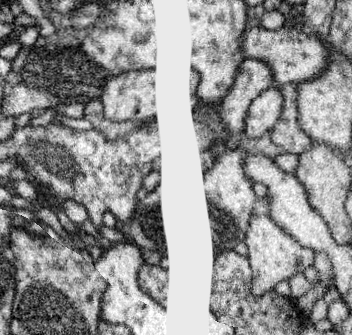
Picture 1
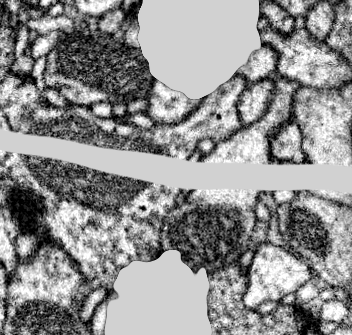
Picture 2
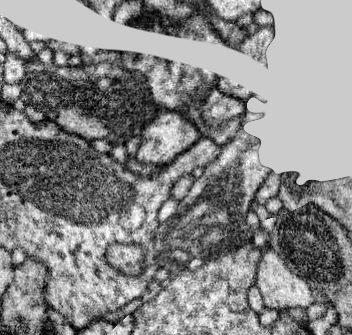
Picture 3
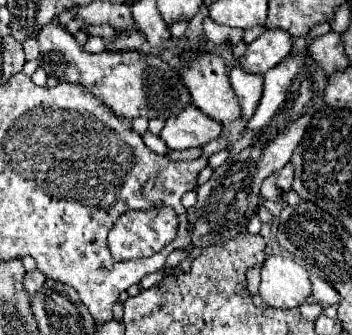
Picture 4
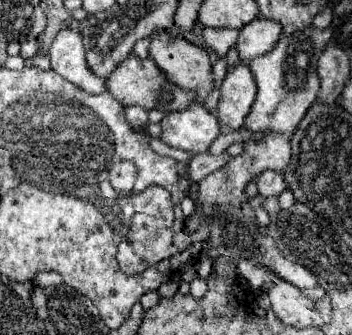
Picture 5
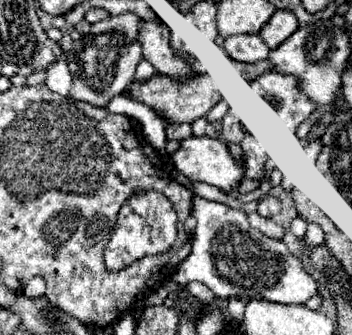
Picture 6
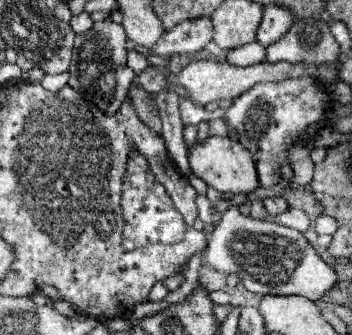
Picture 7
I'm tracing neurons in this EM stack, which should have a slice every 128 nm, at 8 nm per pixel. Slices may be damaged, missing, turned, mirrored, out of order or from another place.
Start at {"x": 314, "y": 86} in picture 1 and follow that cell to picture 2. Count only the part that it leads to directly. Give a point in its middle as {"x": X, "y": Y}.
{"x": 326, "y": 116}

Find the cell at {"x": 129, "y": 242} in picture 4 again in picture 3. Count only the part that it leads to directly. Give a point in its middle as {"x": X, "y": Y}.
{"x": 129, "y": 260}

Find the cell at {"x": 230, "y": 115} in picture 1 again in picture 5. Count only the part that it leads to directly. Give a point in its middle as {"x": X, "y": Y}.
{"x": 256, "y": 40}

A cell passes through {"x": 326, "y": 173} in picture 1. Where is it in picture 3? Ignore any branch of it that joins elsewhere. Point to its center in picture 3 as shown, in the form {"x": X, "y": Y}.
{"x": 313, "y": 246}

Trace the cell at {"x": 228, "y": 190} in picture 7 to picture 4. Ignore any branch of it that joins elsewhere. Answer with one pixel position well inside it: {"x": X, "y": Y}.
{"x": 192, "y": 128}

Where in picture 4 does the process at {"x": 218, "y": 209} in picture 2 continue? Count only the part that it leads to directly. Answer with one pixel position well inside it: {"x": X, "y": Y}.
{"x": 293, "y": 92}

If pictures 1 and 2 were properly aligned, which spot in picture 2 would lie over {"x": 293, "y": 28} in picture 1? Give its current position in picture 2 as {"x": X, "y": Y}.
{"x": 289, "y": 25}

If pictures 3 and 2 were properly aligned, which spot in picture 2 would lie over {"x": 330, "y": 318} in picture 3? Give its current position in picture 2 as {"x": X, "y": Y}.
{"x": 333, "y": 304}

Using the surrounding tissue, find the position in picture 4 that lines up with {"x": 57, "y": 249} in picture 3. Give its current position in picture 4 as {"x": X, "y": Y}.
{"x": 70, "y": 235}

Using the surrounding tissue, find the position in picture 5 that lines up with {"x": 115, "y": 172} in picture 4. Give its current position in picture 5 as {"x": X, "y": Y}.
{"x": 104, "y": 166}

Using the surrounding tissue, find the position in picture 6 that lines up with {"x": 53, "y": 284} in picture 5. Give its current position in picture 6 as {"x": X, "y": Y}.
{"x": 33, "y": 288}

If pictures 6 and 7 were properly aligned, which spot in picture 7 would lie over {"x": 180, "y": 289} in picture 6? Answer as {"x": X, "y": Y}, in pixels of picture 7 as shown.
{"x": 190, "y": 279}

